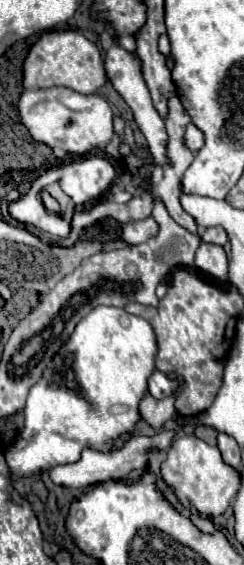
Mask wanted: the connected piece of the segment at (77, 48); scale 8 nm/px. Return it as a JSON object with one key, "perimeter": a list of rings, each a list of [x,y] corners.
{"perimeter":[[[52,30],[44,32],[38,42],[30,48],[24,60],[24,88],[26,90],[42,90],[42,88],[70,88],[80,94],[94,94],[102,86],[106,86],[108,76],[104,70],[104,62],[100,50],[94,42],[84,38],[76,30]]]}

